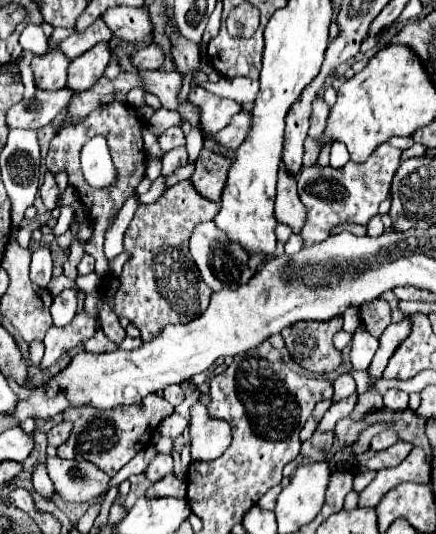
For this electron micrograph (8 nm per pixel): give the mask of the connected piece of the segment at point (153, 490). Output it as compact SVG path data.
M168 473L166 477L162 477L162 481L156 481L148 487L146 497L178 497L184 499L186 497L186 485L180 483L174 473Z

